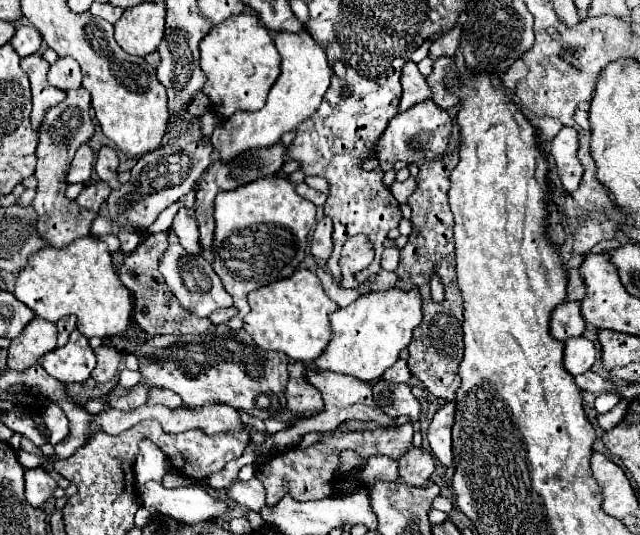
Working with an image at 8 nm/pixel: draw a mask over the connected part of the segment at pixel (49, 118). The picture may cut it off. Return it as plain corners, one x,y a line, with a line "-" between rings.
79,88
79,90
67,90
67,98
59,104
47,110
41,130
45,128
45,132
49,132
49,138
39,138
39,146
37,146
37,170
35,176
39,180
37,186
37,196
33,200
33,208
39,216
37,220
37,228
41,232
41,236
45,236
49,246
67,246
69,242
73,242
75,238
83,238
89,234
93,220
97,218
97,212
93,210
83,210
79,208
79,204
75,200
65,198
65,176
69,172
69,164
77,152
77,148
83,142
89,142
93,136
93,120
89,116
89,94
87,90

